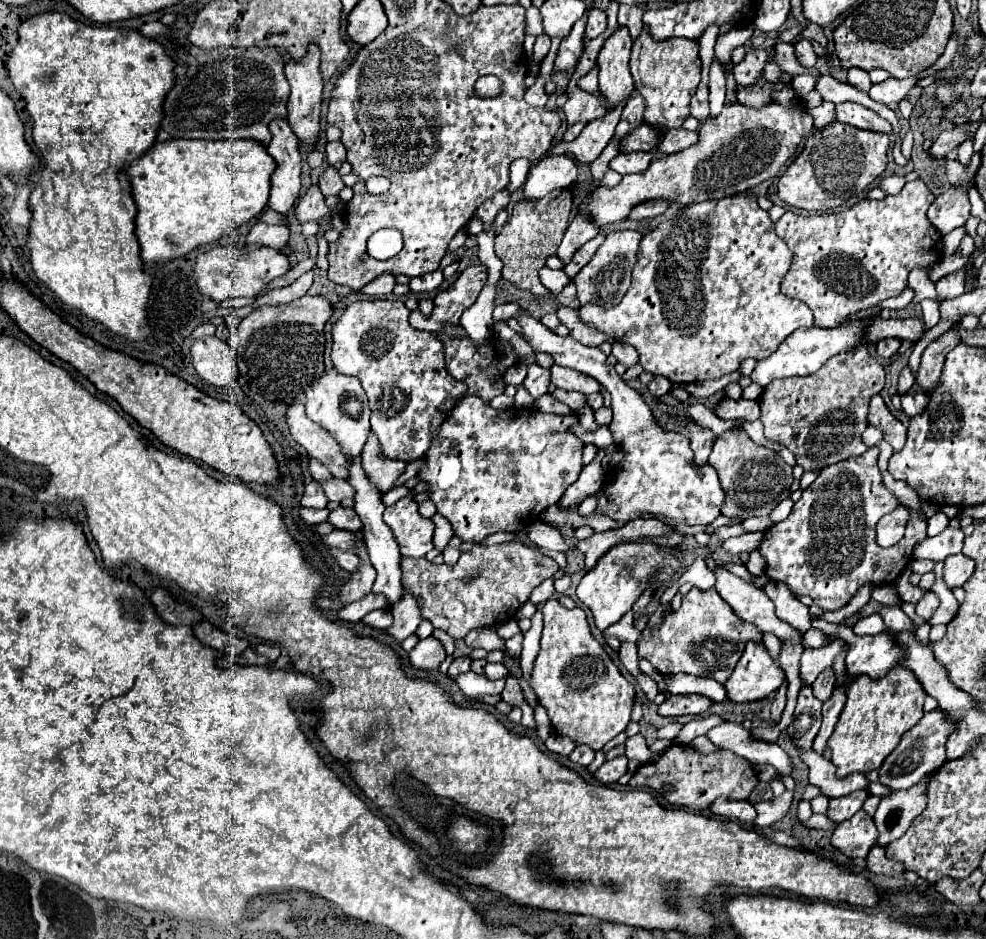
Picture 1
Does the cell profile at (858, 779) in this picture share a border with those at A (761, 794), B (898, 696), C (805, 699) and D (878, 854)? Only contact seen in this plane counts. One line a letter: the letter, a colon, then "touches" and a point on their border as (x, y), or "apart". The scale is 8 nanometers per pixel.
A: apart
B: touches (845, 776)
C: touches (803, 748)
D: apart

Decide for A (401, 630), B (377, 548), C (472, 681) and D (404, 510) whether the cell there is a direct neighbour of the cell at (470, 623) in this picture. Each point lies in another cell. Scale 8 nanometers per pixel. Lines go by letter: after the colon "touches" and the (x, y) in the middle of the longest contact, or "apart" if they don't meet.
A: touches (417, 602)
B: touches (401, 573)
C: apart
D: touches (413, 556)

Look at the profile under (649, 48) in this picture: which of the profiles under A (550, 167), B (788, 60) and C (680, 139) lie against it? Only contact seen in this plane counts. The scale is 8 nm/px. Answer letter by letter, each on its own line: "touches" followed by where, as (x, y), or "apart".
A: apart
B: apart
C: touches (672, 128)

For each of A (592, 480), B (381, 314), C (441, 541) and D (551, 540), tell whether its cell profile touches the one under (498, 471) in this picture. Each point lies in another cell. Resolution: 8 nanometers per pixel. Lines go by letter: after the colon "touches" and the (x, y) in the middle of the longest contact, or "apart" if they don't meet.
A: touches (571, 484)
B: touches (436, 436)
C: touches (448, 521)
D: touches (532, 523)

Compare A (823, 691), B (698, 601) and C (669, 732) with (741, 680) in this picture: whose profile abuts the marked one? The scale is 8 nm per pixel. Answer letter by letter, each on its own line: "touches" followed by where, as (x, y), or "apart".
A: apart
B: touches (740, 658)
C: apart

